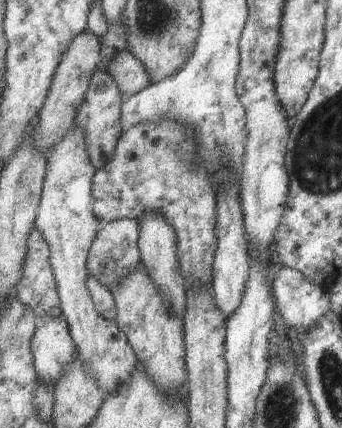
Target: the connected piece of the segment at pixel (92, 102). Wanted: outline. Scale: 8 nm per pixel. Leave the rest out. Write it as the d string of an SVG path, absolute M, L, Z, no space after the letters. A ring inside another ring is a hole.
M97 68L76 116L76 126L80 127L86 136L89 158L97 171L104 169L108 162L115 158L120 138L124 135L125 130L122 128L124 99L125 96L117 86L116 80L105 69Z

